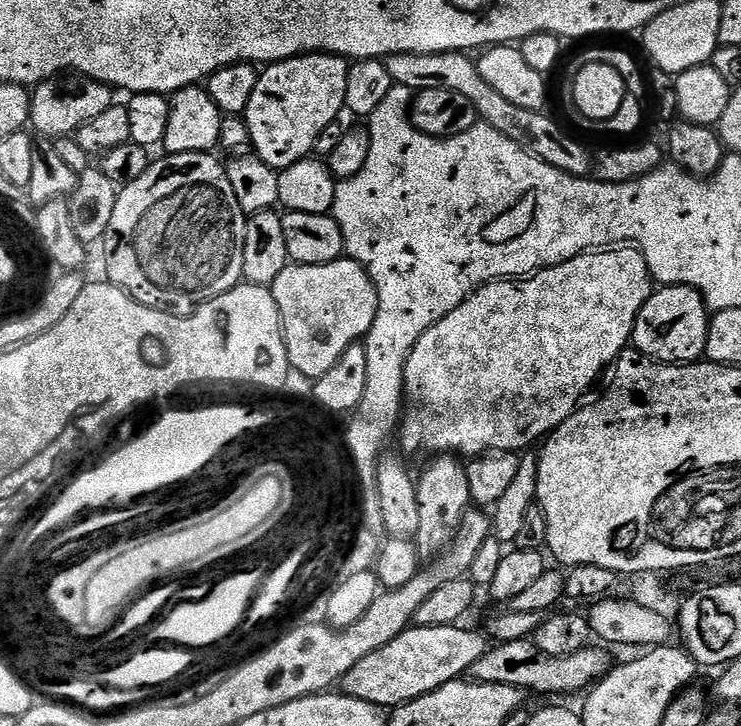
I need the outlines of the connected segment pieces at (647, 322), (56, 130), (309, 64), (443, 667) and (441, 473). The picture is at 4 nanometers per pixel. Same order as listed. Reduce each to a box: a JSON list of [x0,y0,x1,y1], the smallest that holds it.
[[631,284,710,364],[28,74,114,138],[242,52,349,170],[343,624,490,710],[414,454,472,562]]

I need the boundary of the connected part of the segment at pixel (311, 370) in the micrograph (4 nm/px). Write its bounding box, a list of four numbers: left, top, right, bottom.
[270,258,380,382]

